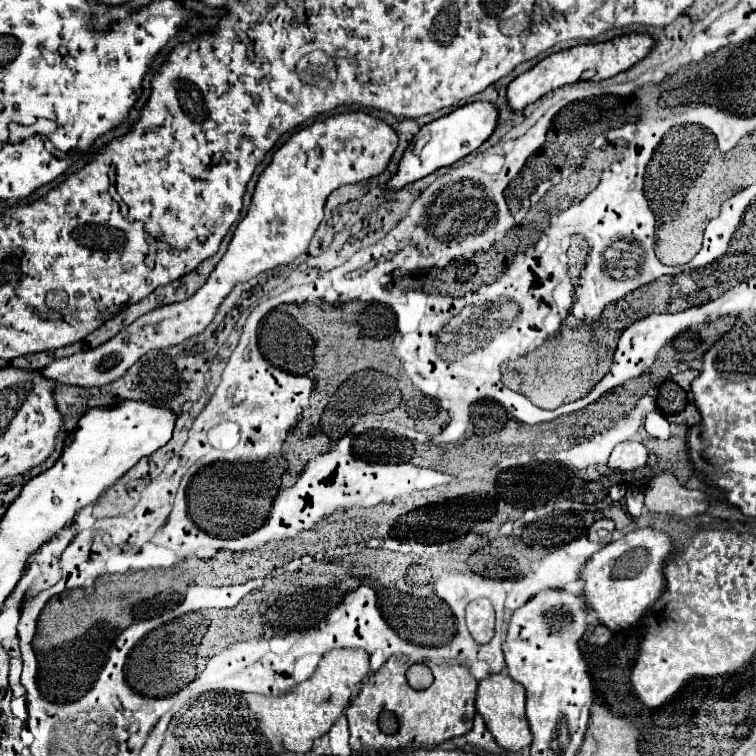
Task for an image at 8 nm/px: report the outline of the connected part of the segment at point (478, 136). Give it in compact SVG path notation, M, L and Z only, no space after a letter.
M477 100L477 102L455 108L451 114L447 114L443 118L437 118L431 124L425 124L421 128L421 132L417 134L417 138L427 138L427 142L423 146L413 144L413 146L407 148L407 152L405 152L401 164L399 164L397 174L389 182L389 190L395 192L395 190L407 186L409 182L425 178L427 174L431 174L431 172L435 172L443 166L451 166L453 162L471 154L493 134L495 126L497 126L497 118L499 118L499 110L497 110L495 104Z

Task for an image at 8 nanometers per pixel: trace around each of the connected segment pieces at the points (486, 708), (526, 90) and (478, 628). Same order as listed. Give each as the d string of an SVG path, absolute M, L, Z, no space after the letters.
M491 674L489 678L479 682L477 688L477 712L485 718L485 724L489 728L489 732L493 734L495 742L509 750L509 752L519 752L523 748L527 748L533 740L529 724L525 720L525 688L515 682L511 676L507 674Z
M625 34L625 36L617 36L613 40L607 42L599 42L599 44L581 44L581 46L573 46L569 50L561 50L555 52L547 58L543 58L539 64L535 64L529 72L517 76L509 88L507 88L507 100L509 106L513 110L523 110L527 104L539 100L541 96L545 96L551 90L561 88L563 84L573 84L577 80L581 80L583 72L593 68L597 70L593 80L605 80L611 78L623 70L629 70L633 64L637 64L639 60L643 60L651 48L655 46L655 38L651 34Z
M473 600L467 606L467 626L477 644L487 644L495 634L495 614L489 600Z

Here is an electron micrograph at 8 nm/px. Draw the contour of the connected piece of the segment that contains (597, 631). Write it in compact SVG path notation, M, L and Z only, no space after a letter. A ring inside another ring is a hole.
M601 624L599 626L595 626L593 628L593 642L597 644L597 646L605 646L609 640L611 640L611 636L613 636L613 632L609 630L609 628L603 628Z

